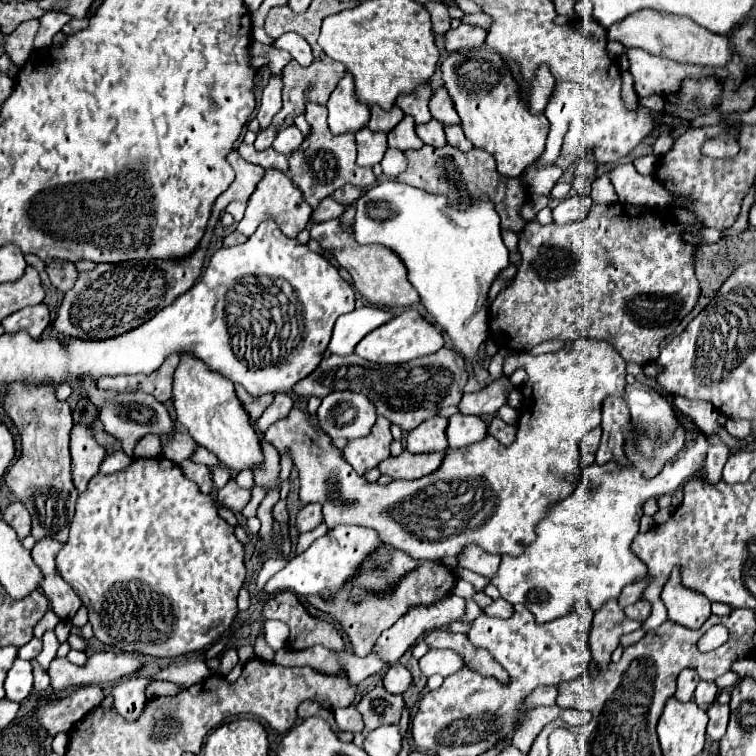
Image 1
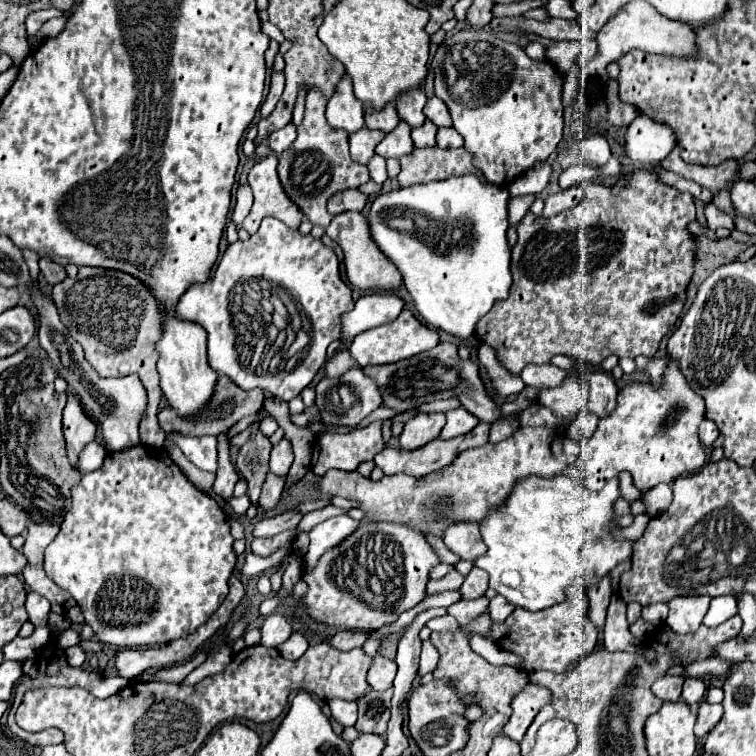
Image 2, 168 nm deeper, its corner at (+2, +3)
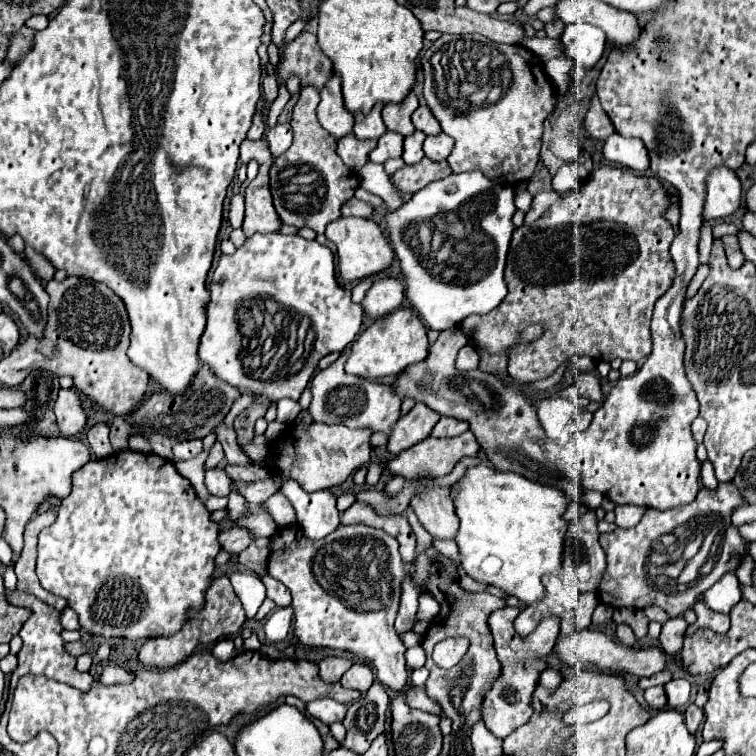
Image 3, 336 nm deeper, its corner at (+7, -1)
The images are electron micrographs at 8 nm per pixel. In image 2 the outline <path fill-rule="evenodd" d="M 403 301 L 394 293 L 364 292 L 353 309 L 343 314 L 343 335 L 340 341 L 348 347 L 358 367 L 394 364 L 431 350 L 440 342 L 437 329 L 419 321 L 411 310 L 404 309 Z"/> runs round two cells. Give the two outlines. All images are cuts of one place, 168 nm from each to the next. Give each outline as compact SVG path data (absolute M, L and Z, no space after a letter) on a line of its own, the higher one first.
M364 292L355 302L353 309L343 314L341 318L343 335L340 341L348 346L357 334L392 322L404 310L403 301L403 298L394 293Z
M404 309L392 322L357 334L347 347L358 367L389 365L431 350L440 342L437 333L436 328L426 325L424 321L419 321L411 310Z

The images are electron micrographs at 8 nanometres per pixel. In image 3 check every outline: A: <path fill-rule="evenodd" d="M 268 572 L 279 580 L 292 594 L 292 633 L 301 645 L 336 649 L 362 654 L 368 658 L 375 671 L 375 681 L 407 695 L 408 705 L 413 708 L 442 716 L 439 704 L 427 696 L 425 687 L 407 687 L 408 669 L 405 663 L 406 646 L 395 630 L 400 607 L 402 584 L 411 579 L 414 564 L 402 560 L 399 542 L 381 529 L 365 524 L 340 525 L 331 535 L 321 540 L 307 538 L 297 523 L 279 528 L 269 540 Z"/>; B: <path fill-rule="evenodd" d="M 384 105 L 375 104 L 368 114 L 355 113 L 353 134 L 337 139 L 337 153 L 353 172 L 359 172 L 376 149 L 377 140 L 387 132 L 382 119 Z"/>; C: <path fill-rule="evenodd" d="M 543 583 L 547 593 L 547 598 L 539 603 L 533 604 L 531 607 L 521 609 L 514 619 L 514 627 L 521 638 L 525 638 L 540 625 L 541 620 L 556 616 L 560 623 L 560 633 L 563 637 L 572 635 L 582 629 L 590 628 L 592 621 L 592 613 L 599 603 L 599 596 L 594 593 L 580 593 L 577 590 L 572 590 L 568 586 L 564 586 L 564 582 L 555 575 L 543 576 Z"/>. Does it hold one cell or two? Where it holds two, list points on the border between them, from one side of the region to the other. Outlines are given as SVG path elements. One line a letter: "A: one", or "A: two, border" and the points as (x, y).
A: one
B: two, border (352, 134), (361, 139), (373, 138), (376, 141)
C: one

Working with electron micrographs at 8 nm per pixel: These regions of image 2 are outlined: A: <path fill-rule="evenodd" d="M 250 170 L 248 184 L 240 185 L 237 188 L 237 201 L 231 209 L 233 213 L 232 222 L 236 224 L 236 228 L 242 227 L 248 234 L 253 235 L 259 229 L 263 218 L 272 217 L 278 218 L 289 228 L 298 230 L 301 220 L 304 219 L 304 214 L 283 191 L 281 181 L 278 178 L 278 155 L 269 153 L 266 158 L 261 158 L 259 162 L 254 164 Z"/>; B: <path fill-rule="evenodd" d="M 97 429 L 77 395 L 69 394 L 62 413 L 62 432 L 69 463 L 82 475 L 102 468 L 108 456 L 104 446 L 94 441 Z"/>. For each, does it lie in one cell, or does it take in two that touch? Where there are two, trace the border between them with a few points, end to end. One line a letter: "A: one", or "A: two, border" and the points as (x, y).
A: two, border (248, 184), (253, 201), (250, 210), (241, 222), (242, 226)
B: two, border (93, 441), (79, 452), (75, 464)

